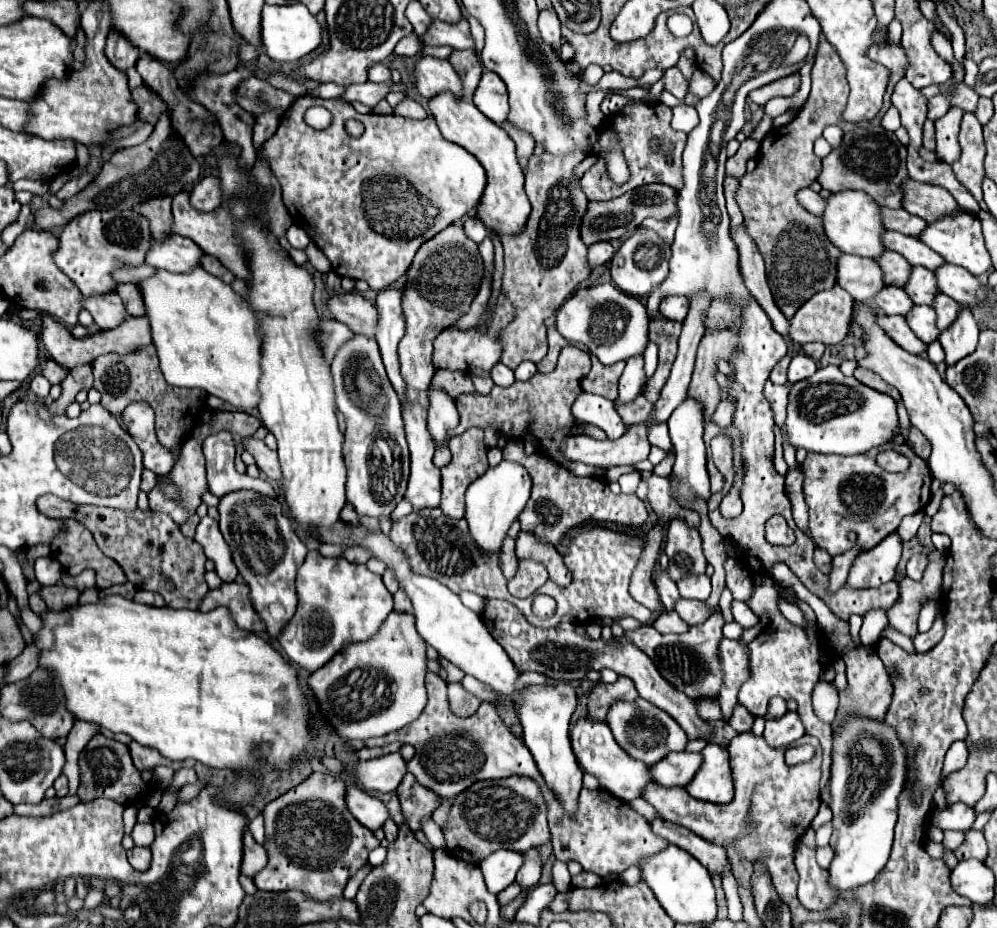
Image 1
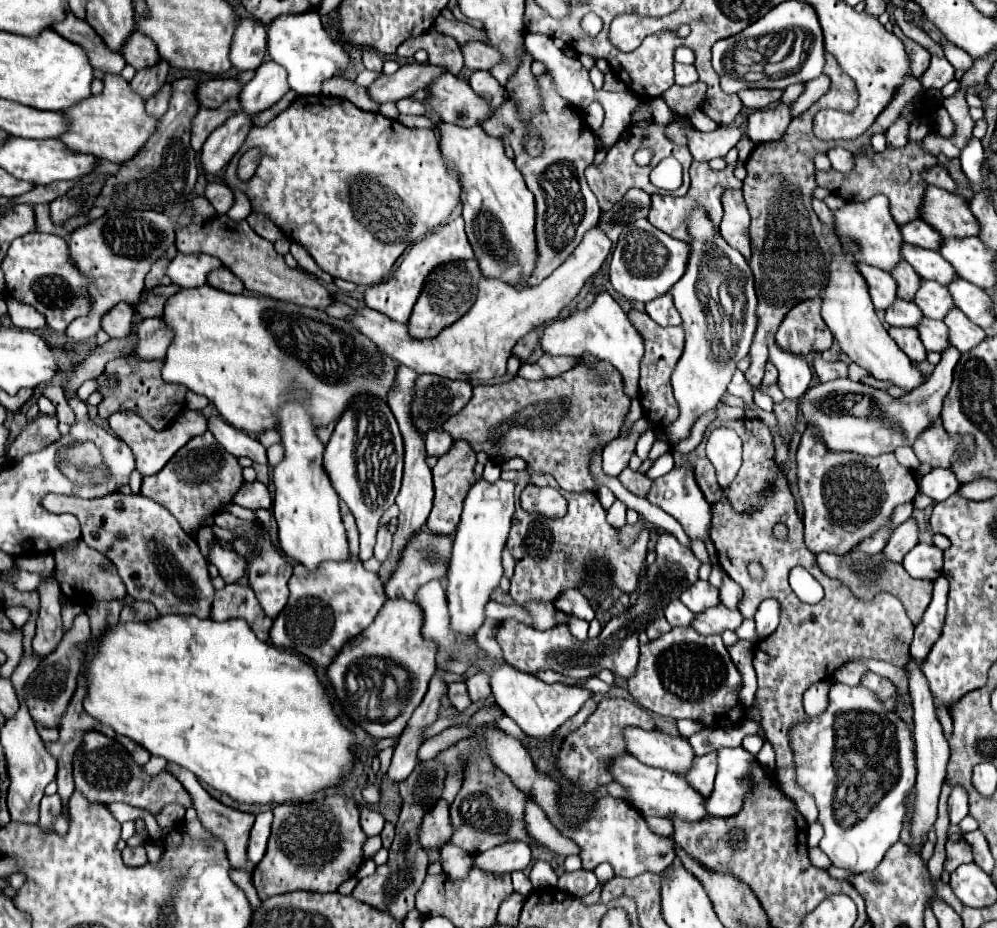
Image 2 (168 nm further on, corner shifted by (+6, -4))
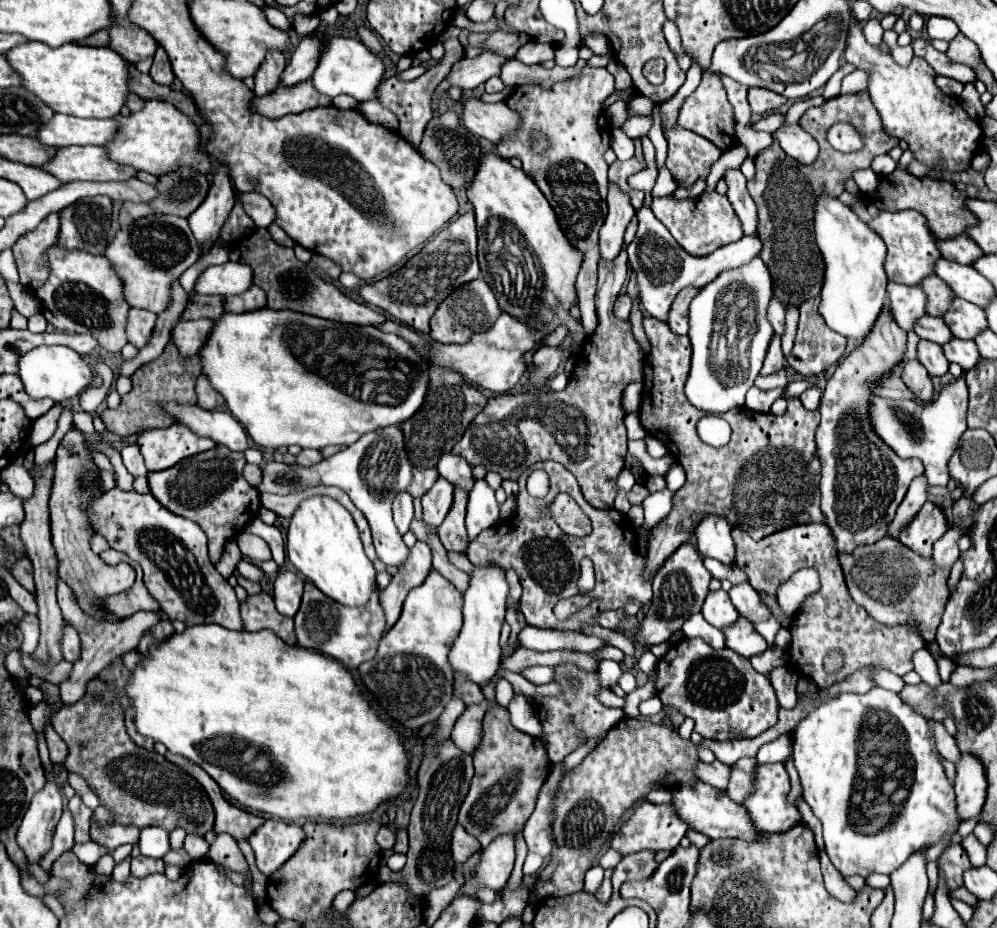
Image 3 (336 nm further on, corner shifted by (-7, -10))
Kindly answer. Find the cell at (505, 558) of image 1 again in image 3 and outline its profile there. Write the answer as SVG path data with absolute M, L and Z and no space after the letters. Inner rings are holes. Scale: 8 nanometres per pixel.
M519 602L514 603L512 606L509 606L507 608L506 616L505 616L506 621L511 627L511 633L508 639L508 645L505 649L503 649L503 655L502 659L504 659L504 655L509 651L515 651L516 650L516 640L517 640L517 635L522 628L527 626L526 620L520 611L519 608Z

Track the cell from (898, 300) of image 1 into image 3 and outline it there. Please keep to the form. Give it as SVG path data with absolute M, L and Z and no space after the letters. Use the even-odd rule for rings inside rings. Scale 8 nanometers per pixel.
M922 316L916 326L914 326L914 332L924 338L924 340L930 340L930 342L936 342L940 346L944 346L948 340L952 340L952 332L950 328L946 326L946 322L942 318L934 318L934 316Z

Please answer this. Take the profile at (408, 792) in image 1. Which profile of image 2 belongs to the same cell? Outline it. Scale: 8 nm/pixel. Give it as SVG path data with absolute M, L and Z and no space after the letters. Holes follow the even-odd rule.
M441 798L433 810L429 810L419 828L419 842L423 848L441 848L451 838L451 822L449 822L449 806Z

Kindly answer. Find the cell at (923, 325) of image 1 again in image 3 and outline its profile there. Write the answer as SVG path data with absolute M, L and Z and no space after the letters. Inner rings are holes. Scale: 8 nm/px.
M954 338L948 344L944 344L944 354L946 354L946 358L950 362L960 364L964 370L974 368L978 364L978 360L980 360L980 352L978 352L974 340Z

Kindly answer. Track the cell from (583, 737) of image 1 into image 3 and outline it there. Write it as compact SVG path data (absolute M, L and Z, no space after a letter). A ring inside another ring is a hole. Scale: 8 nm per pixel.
M700 782L696 788L690 786L680 786L674 788L674 802L672 806L676 808L678 816L690 824L692 830L698 830L706 836L714 838L740 838L746 842L756 842L762 838L762 832L748 820L748 812L744 812L742 804L736 804L734 800L728 800L728 794L724 790L712 788L710 784Z

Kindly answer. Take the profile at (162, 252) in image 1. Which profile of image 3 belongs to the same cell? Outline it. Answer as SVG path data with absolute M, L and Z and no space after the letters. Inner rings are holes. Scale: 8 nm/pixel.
M226 262L220 266L208 266L196 280L196 292L234 296L246 292L252 286L252 268L242 262Z

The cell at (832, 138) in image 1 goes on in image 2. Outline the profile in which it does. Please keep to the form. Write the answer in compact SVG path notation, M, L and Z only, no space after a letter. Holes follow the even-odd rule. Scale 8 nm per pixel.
M835 146L835 148L831 148L829 152L827 152L827 156L829 156L829 160L831 160L831 166L835 168L835 170L839 170L839 172L849 172L851 168L853 168L853 154L849 152L849 150L845 150L845 148L841 148L841 146Z

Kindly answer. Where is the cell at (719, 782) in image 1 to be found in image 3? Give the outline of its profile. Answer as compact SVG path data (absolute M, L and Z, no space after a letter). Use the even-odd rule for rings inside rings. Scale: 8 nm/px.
M760 764L756 772L756 790L744 802L752 822L762 832L786 832L800 824L798 808L786 804L790 778L784 764Z

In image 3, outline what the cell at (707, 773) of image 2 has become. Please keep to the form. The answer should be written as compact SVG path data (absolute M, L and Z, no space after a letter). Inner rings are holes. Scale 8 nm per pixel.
M742 758L732 766L732 774L730 774L730 784L726 788L726 794L742 804L748 796L748 792L752 792L752 776L756 776L756 758Z

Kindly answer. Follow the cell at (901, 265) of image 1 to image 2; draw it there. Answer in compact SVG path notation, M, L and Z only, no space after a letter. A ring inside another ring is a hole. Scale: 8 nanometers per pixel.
M901 260L899 266L895 266L895 270L891 272L891 276L893 276L895 282L897 282L897 296L903 298L903 300L913 300L913 296L915 296L915 292L917 292L917 288L919 288L921 278L919 278L919 274L911 268L911 264L905 262L905 260Z

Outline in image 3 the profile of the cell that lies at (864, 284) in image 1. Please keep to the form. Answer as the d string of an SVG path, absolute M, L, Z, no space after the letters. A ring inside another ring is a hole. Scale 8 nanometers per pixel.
M888 282L888 300L900 328L910 332L920 316L926 314L926 294L920 286L904 286Z

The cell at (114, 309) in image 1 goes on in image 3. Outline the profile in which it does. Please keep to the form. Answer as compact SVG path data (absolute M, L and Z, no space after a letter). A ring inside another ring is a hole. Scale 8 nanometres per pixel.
M132 308L130 316L128 316L128 326L126 326L128 342L134 344L136 348L142 348L144 344L148 344L154 324L156 324L156 314L154 312Z

